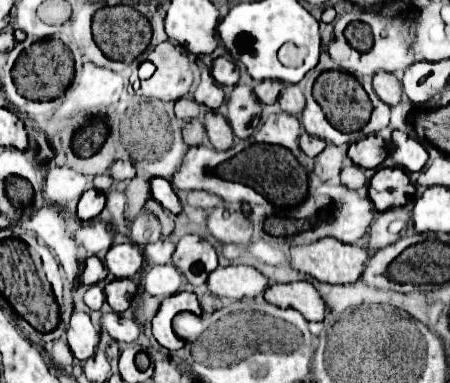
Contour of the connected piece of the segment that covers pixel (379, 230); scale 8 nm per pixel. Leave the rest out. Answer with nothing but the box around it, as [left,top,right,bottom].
[368,203,412,251]

